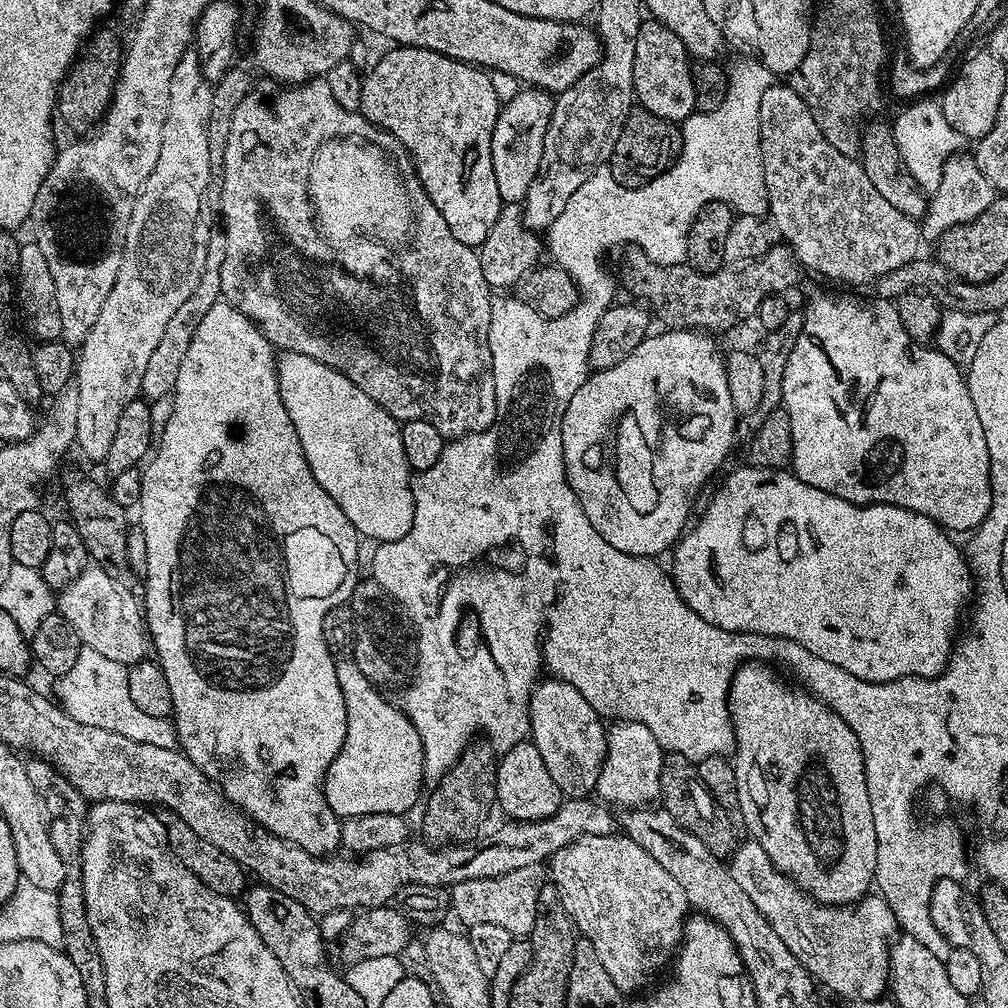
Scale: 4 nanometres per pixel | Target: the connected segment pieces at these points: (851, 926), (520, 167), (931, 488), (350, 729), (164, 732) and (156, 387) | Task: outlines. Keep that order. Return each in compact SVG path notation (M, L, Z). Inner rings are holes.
M748 838L744 841L737 843L735 852L732 853L730 857L730 869L734 876L736 882L739 886L742 886L744 893L747 897L754 902L758 910L762 912L762 916L765 918L766 922L774 928L775 933L778 937L782 938L785 942L787 949L790 950L794 958L800 960L802 966L806 966L806 970L810 975L812 975L813 980L816 981L817 985L829 988L836 996L841 996L844 1000L857 1000L857 1002L863 1002L865 1000L879 1000L889 991L890 981L888 979L888 954L890 941L897 935L898 925L896 922L896 915L894 910L890 910L890 906L884 900L883 896L879 894L868 894L865 895L863 900L858 900L854 904L841 904L839 906L834 904L820 904L813 896L809 896L808 893L803 892L797 884L792 880L791 876L788 876L785 872L780 872L774 866L774 862L770 862L770 854L766 854L766 850L762 850L762 846L757 840Z
M525 87L512 101L500 109L500 117L494 126L492 139L492 165L494 178L498 182L498 194L501 201L508 206L519 205L534 182L542 162L542 146L546 138L546 126L550 126L554 96L541 88Z
M824 292L821 296L816 296L808 304L808 309L803 309L804 331L800 333L792 344L792 353L790 354L790 362L786 362L786 370L784 371L784 380L782 381L782 394L784 395L784 403L782 405L784 412L790 418L790 434L792 435L792 459L790 461L790 470L802 482L806 482L806 486L814 486L818 490L826 490L826 494L834 494L838 498L842 498L851 504L893 504L899 508L906 510L914 510L918 514L922 514L926 518L930 518L935 524L947 530L949 533L956 532L971 533L986 518L986 514L992 508L992 483L990 482L990 450L986 450L986 434L982 430L982 422L978 422L978 410L974 410L974 402L970 398L970 390L968 389L968 381L965 373L962 371L961 365L950 360L946 354L939 351L936 346L928 344L918 344L910 338L910 334L906 334L906 326L902 326L902 318L898 314L895 303L890 300L881 300L879 298L871 298L872 300L859 300L856 296L831 296L830 293ZM812 340L818 347L824 351L824 356L828 359L830 367L836 371L836 376L812 376Z
M351 657L337 659L335 673L346 704L347 732L342 750L327 768L323 782L327 805L341 819L368 814L405 815L415 806L425 783L421 736L405 713L387 701Z
M81 647L74 666L59 676L55 684L55 699L74 722L98 726L98 730L114 730L114 734L126 734L126 738L150 742L150 746L177 747L175 723L169 718L150 718L150 714L138 710L134 698L130 698L128 668L98 654L98 650Z
M216 230L209 235L208 253L206 254L206 264L204 273L200 279L200 284L194 286L194 294L178 306L178 310L170 317L170 323L166 325L165 332L162 333L162 342L154 350L154 355L150 357L150 363L146 366L145 373L142 374L142 386L140 396L151 402L153 400L167 400L176 390L178 382L178 366L182 366L182 358L186 358L186 350L190 350L190 341L194 339L194 330L198 330L198 322L220 299L220 271L222 262L226 258L226 238L223 231Z

